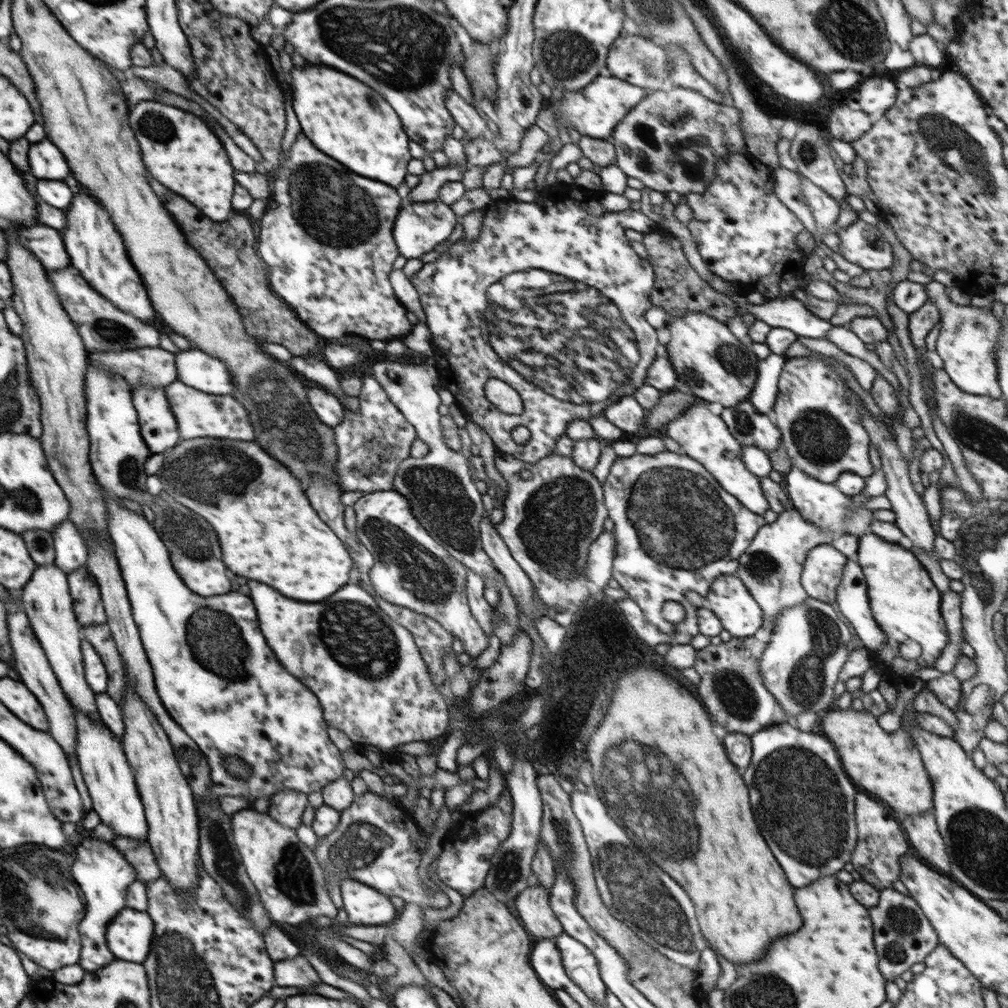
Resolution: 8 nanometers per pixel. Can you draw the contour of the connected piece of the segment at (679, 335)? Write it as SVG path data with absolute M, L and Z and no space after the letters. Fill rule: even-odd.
M689 310L687 314L671 318L668 329L671 338L666 345L667 357L675 368L677 380L686 384L694 396L723 407L734 407L749 400L760 359L734 337L726 323Z

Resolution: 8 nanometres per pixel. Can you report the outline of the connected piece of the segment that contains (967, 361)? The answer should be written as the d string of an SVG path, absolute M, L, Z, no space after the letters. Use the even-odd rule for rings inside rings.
M932 280L924 285L924 291L938 307L940 313L940 333L936 350L944 362L943 369L949 374L952 382L965 393L1000 398L1002 389L998 380L997 354L995 353L995 348L999 345L999 338L1001 338L1001 328L1003 328L1000 321L996 319L996 316L988 307L961 306L950 301L948 297L949 289L938 281Z

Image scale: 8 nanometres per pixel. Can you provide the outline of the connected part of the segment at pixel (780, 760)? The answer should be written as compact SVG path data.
M790 721L768 726L765 729L751 734L750 737L753 753L751 756L750 766L747 766L746 770L744 770L744 782L746 782L748 790L750 790L752 812L756 814L756 824L760 826L760 834L764 836L764 840L768 840L768 846L770 846L770 850L774 852L774 856L778 858L780 866L784 868L784 872L786 872L786 876L788 876L790 884L792 884L792 886L796 886L796 888L802 888L802 886L808 886L810 882L818 880L820 876L834 876L836 872L844 868L844 864L846 864L846 862L851 862L852 851L857 845L857 828L855 825L854 812L856 786L847 775L847 772L843 769L836 747L824 735L800 731L795 723Z

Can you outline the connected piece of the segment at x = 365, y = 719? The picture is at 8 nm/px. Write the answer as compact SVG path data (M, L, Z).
M250 580L248 588L250 598L258 610L260 630L268 646L274 650L282 666L318 697L328 726L347 734L358 751L384 753L396 749L400 744L429 741L446 732L448 702L445 695L436 690L412 634L382 611L366 590L356 584L346 584L324 602L312 604L290 600L262 582Z

